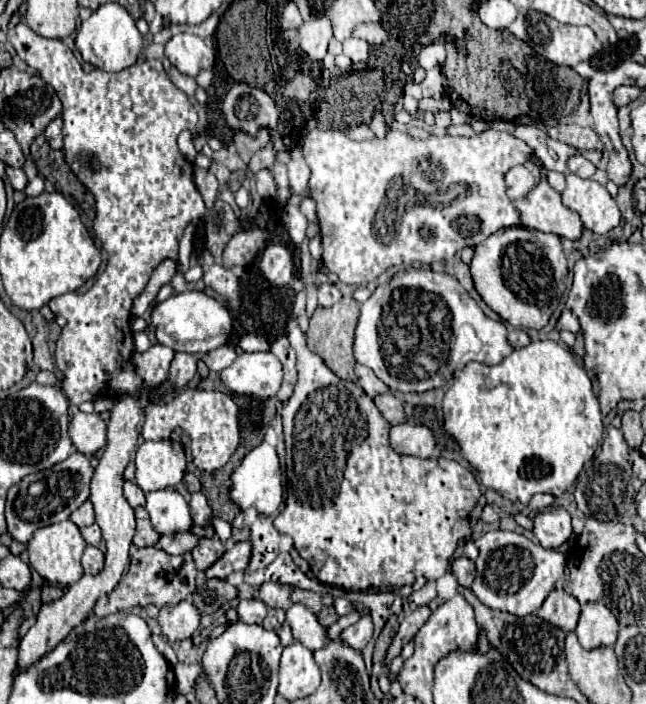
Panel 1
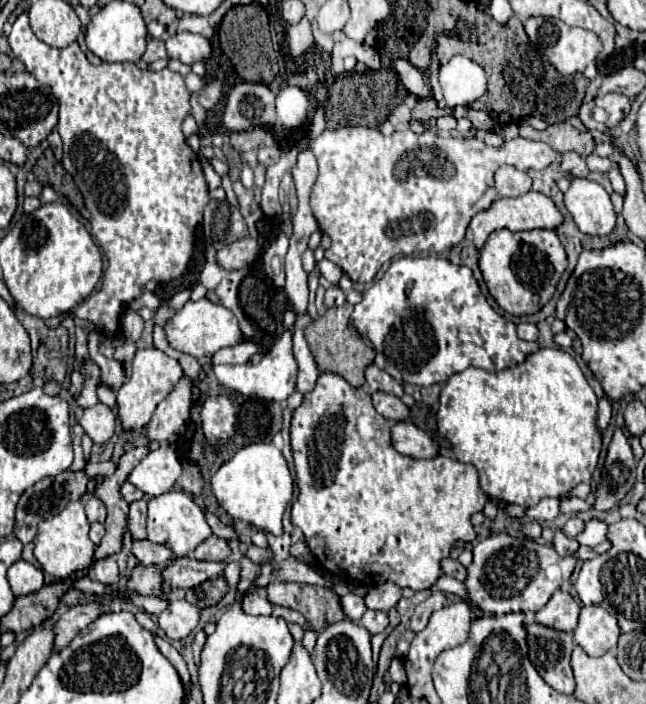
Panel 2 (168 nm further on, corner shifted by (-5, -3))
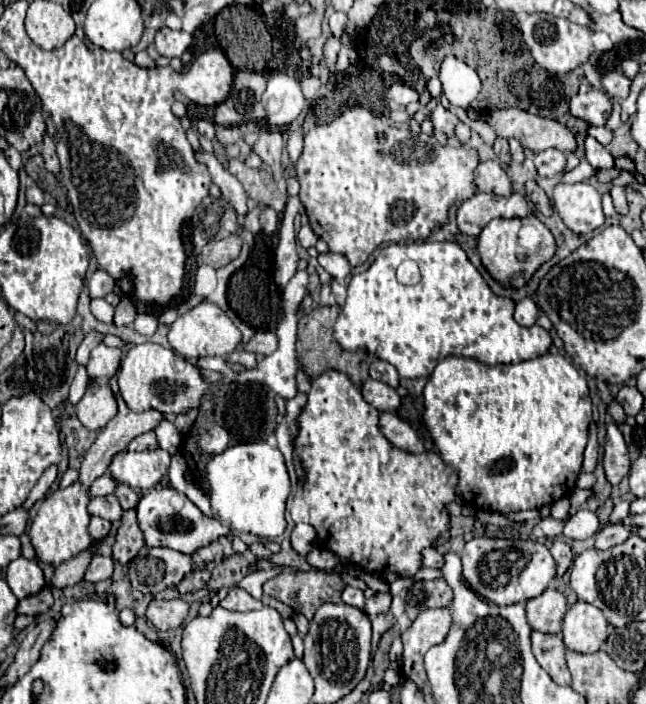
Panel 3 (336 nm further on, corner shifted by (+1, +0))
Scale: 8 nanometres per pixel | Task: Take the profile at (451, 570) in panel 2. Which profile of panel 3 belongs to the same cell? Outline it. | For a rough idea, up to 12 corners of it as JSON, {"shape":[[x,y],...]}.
{"shape":[[426,548],[422,552],[424,566],[442,568],[444,556],[436,548]]}

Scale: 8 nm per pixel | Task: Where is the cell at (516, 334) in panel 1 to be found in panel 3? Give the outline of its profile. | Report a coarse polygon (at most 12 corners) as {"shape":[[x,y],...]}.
{"shape":[[530,298],[518,302],[514,318],[520,326],[534,326],[538,306]]}

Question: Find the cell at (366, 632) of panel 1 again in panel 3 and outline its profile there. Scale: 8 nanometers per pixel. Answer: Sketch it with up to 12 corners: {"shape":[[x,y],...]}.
{"shape":[[374,594],[364,612],[370,618],[388,612],[390,594]]}

